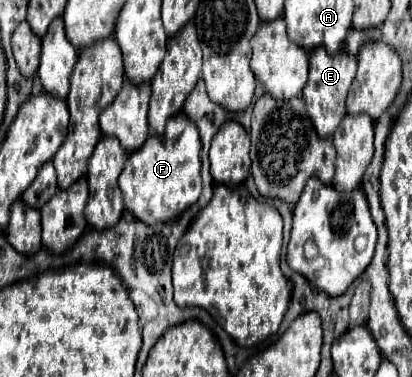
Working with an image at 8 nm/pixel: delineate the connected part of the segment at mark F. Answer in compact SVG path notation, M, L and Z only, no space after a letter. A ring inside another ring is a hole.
M179 112L177 116L173 116L167 122L165 134L149 136L149 140L137 150L131 152L125 168L119 176L119 188L123 192L125 198L125 208L141 222L145 224L155 224L155 222L169 222L173 218L177 218L183 210L187 210L191 204L197 202L199 194L201 194L201 142L199 142L199 132L197 126L183 114Z

